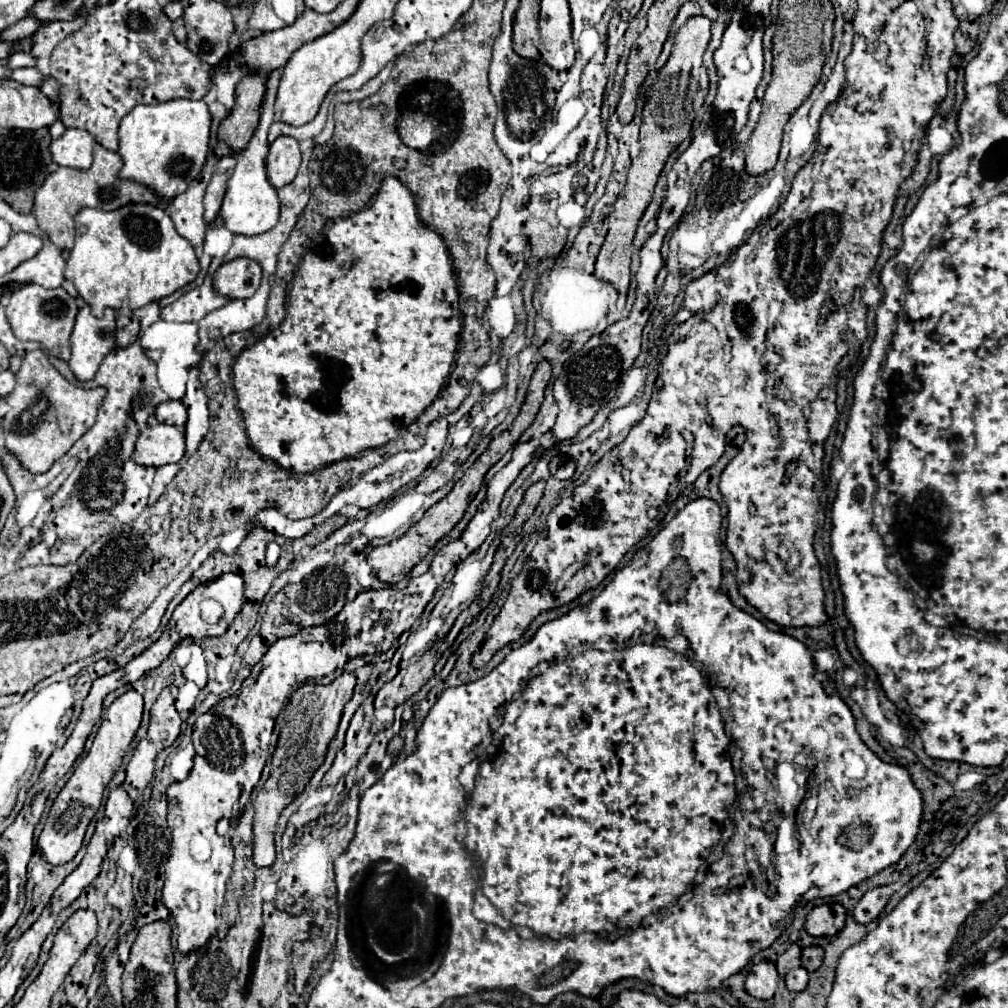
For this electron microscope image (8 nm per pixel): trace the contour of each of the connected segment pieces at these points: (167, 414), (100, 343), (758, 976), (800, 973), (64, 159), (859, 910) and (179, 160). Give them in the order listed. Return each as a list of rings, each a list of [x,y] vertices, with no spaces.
[[[174,400],[162,402],[156,408],[156,420],[162,424],[172,424],[182,428],[186,424],[186,408],[182,402],[174,402]]]
[[[84,306],[72,330],[72,358],[68,360],[70,370],[78,380],[94,378],[98,366],[108,356],[114,344],[116,310],[106,308],[102,318],[96,318],[88,306]]]
[[[760,962],[752,966],[752,972],[746,978],[746,992],[758,1000],[770,1000],[778,986],[778,974],[774,964]]]
[[[794,968],[786,974],[786,988],[790,992],[802,992],[808,984],[808,972],[804,968]]]
[[[68,128],[58,140],[52,140],[50,152],[58,166],[68,166],[74,170],[86,170],[92,164],[94,138],[90,132],[80,128]]]
[[[878,886],[878,888],[868,890],[854,908],[854,920],[860,924],[870,924],[882,914],[890,896],[892,896],[890,886]]]
[[[170,100],[154,106],[136,106],[128,116],[120,122],[120,150],[118,154],[124,160],[124,166],[120,170],[120,178],[130,178],[138,184],[144,184],[152,188],[162,198],[174,198],[182,194],[188,184],[198,176],[198,172],[204,168],[208,152],[210,152],[210,126],[212,116],[204,100]]]

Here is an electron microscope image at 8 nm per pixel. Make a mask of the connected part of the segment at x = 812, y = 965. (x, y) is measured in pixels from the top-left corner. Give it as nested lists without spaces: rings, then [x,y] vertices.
[[[810,946],[802,952],[802,966],[808,972],[816,972],[822,966],[822,958],[824,958],[824,950],[820,946]]]

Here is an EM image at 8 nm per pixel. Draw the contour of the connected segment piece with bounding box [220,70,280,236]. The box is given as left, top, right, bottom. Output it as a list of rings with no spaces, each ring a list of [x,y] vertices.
[[[274,70],[274,72],[268,74],[266,98],[264,98],[264,108],[262,108],[262,116],[260,116],[260,126],[256,128],[248,146],[240,152],[240,156],[238,156],[240,162],[234,168],[234,174],[228,182],[228,190],[226,190],[224,202],[222,202],[220,216],[224,218],[224,226],[234,234],[256,236],[256,234],[268,232],[270,228],[274,228],[278,224],[278,218],[280,218],[280,200],[278,200],[276,188],[270,184],[268,172],[266,172],[266,156],[268,156],[266,134],[268,134],[268,128],[270,128],[272,116],[274,116],[274,98],[276,98],[278,80],[280,80],[280,70]]]

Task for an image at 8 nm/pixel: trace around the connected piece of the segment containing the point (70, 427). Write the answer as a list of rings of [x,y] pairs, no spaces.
[[[34,350],[30,354],[24,356],[22,366],[16,374],[16,388],[10,396],[6,396],[6,402],[10,404],[10,412],[4,416],[4,432],[6,432],[6,448],[16,454],[22,462],[22,466],[26,466],[30,472],[40,474],[40,472],[48,472],[52,468],[52,464],[56,460],[60,460],[70,448],[72,444],[86,432],[92,428],[96,412],[106,396],[106,388],[90,388],[84,390],[80,386],[70,384],[50,362],[48,356],[42,350]]]

